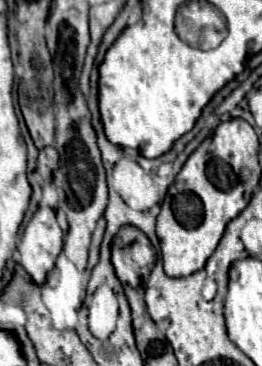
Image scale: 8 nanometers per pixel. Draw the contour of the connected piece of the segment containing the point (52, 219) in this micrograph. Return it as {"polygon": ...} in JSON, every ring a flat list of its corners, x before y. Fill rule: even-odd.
{"polygon":[[48,206,38,208,28,222,18,244,20,262,34,282,42,284,54,268,62,250,62,228,56,222,56,212]]}

